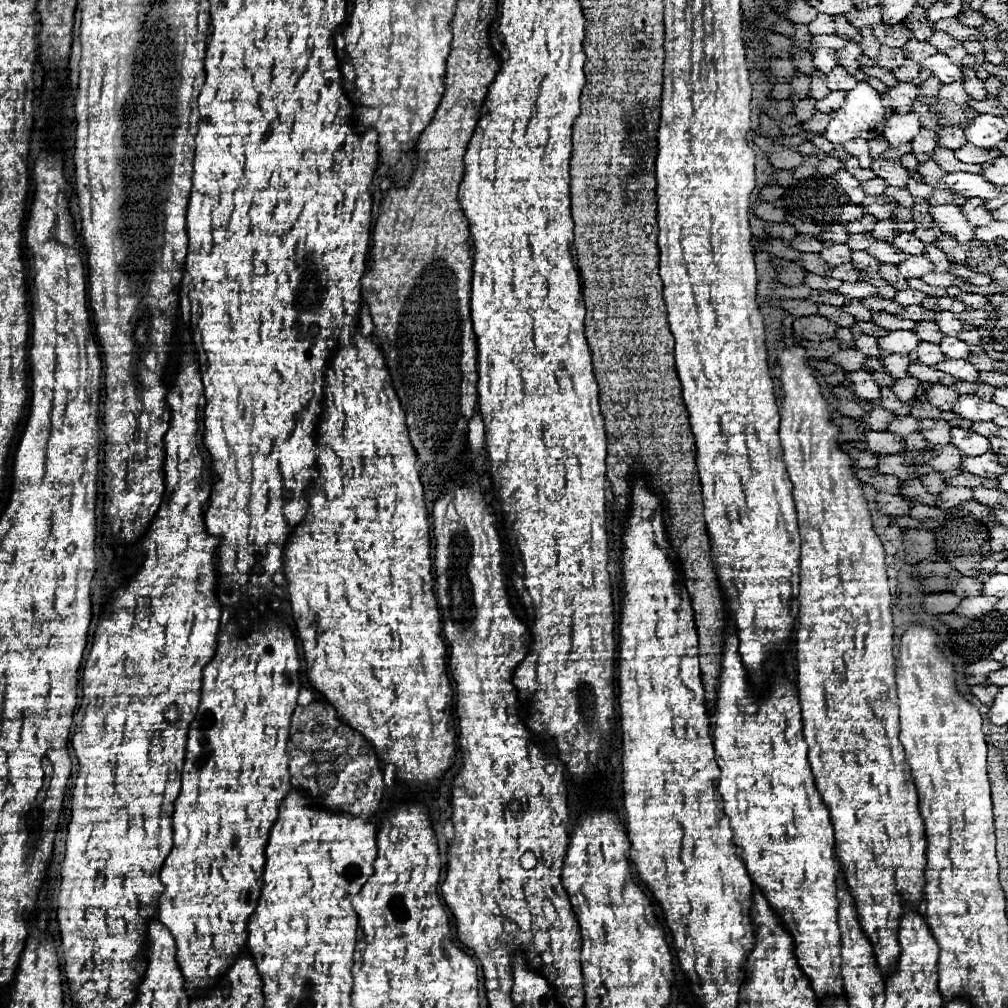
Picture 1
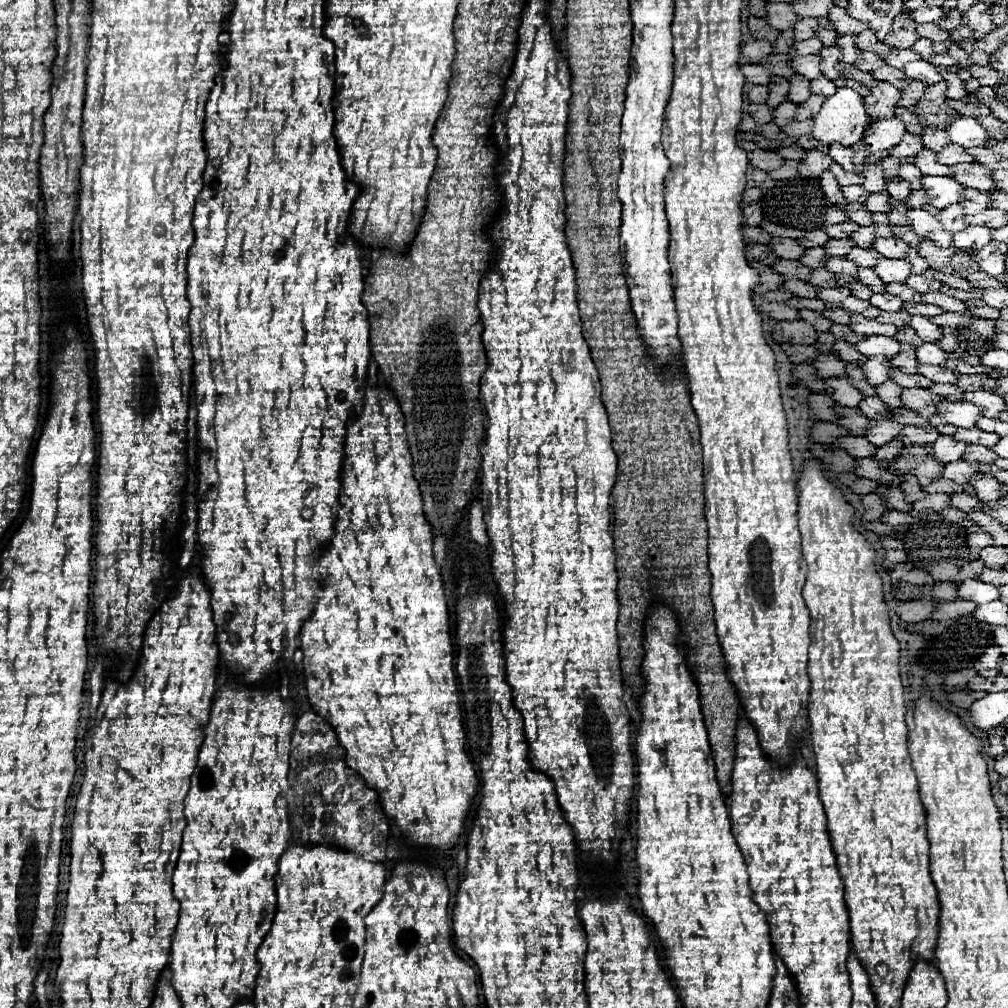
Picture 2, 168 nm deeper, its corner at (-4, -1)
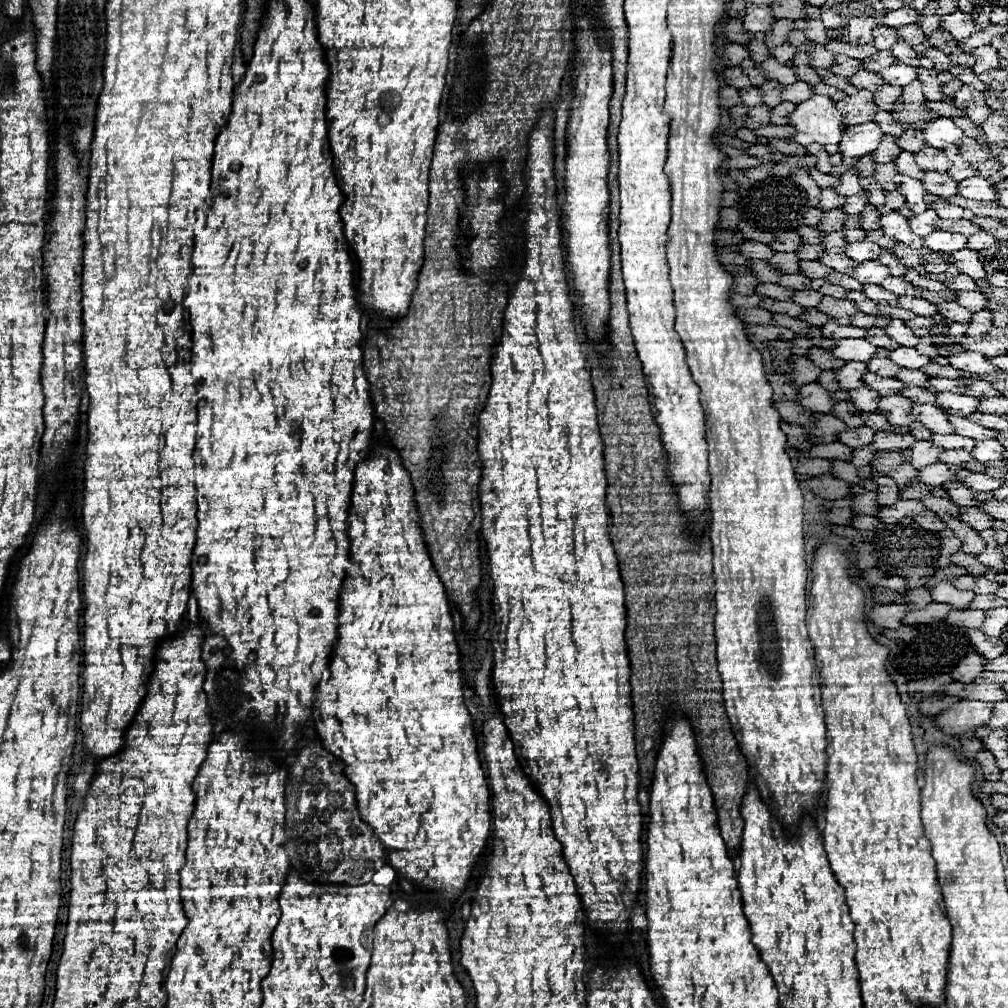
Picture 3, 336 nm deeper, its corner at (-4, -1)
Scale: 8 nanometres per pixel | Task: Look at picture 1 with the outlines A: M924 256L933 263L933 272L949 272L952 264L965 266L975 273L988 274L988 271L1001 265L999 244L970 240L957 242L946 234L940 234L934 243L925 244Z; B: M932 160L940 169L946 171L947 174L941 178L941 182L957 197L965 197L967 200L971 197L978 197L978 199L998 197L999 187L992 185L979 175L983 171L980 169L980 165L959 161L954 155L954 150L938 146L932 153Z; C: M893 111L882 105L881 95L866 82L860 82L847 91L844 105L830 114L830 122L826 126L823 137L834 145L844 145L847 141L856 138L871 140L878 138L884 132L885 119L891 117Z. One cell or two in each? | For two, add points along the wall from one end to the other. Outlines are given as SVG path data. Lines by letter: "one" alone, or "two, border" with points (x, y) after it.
A: two, border (933, 244), (944, 253), (953, 263)
B: two, border (947, 174), (957, 171), (970, 171), (978, 174)
C: one

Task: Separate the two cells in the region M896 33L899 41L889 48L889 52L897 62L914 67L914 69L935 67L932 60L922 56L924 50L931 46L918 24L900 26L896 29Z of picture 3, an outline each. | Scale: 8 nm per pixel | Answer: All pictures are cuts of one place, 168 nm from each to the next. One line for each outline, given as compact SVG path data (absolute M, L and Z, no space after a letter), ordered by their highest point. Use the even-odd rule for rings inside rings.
M916 23L900 26L896 29L896 33L899 40L906 42L906 44L920 55L922 55L924 50L931 47L922 28L918 27Z
M902 40L896 41L896 43L889 48L889 52L897 62L914 67L914 69L933 69L935 67L932 60L918 54L918 52L914 51L912 47Z

